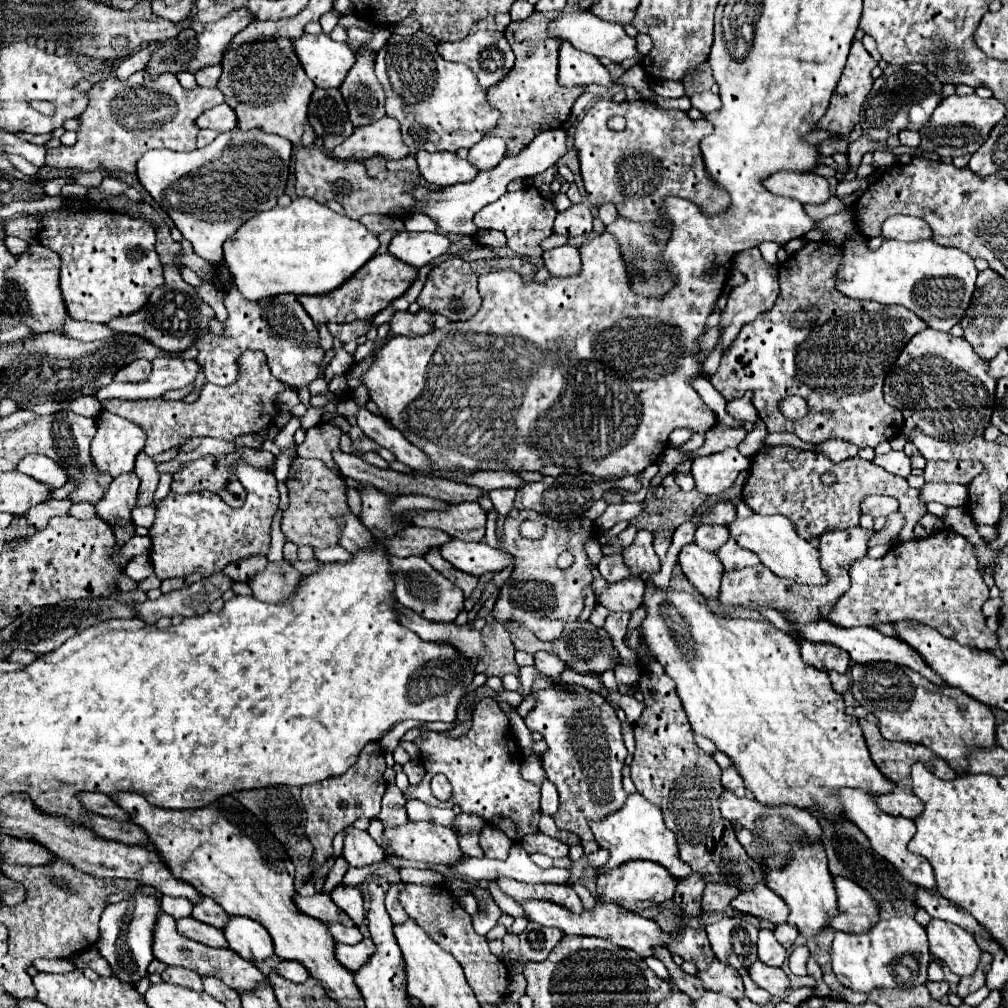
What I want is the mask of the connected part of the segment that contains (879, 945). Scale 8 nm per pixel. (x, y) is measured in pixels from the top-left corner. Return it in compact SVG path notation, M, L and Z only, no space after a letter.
M896 914L888 920L878 920L870 930L860 934L836 932L830 944L830 958L834 974L842 986L870 992L872 988L924 984L932 954L928 950L926 930L912 916Z

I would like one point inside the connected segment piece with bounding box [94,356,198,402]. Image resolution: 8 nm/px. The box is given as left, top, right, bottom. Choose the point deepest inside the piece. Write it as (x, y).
(167, 373)

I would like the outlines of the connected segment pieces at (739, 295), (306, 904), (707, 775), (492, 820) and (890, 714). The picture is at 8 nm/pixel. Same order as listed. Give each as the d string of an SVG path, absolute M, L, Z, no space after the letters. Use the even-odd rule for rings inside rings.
M752 248L752 250L744 250L740 254L734 256L734 268L744 276L746 276L746 282L740 284L738 288L734 288L728 296L728 304L722 312L722 320L720 320L720 326L722 326L722 336L720 336L720 342L722 346L726 348L734 338L736 334L740 332L740 328L748 322L752 322L758 314L762 312L768 312L774 302L776 302L776 296L778 296L778 270L772 268L768 262L764 262L764 258L760 256L760 250L758 248Z
M324 892L320 894L314 894L310 898L304 898L300 894L294 896L294 904L300 912L316 918L316 920L322 920L324 924L328 922L340 922L344 926L354 926L354 922L332 902L332 898Z
M652 660L652 664L642 668L638 682L646 710L634 722L636 752L630 766L630 778L644 798L660 806L666 826L676 834L680 860L700 872L706 882L734 880L740 890L752 888L756 882L764 882L762 866L746 854L736 838L734 826L720 816L716 796L716 792L722 790L720 766L710 754L696 746L686 712L676 696L674 680L668 678L662 666Z
M482 698L474 706L474 722L468 734L460 738L446 738L438 732L424 732L416 738L420 748L420 762L426 768L426 776L418 786L408 786L404 796L408 800L422 800L426 804L444 806L430 790L430 780L434 774L444 774L452 784L450 804L458 806L462 812L478 814L486 818L488 824L500 828L510 840L520 842L526 834L538 830L540 820L540 786L526 782L520 774L524 754L516 746L510 730L510 722L500 710L494 698Z
M854 664L850 668L850 690L854 698L876 718L886 740L918 742L942 756L958 774L964 774L968 748L990 748L996 744L994 714L990 706L974 700L952 686L936 686L922 674L898 664Z

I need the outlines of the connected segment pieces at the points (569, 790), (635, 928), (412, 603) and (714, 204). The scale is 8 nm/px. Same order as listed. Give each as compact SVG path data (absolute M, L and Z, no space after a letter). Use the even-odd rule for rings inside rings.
M558 684L552 690L534 690L534 696L536 704L524 722L532 732L540 732L548 744L548 752L542 754L542 764L560 794L560 808L554 814L554 822L560 830L580 836L584 852L590 854L598 850L598 844L588 828L588 820L600 820L616 812L626 800L622 788L626 746L620 720L606 698L584 686Z
M524 900L518 904L524 908L528 920L532 920L532 922L538 922L542 926L556 926L564 934L572 934L572 936L580 936L580 934L582 936L598 936L598 938L610 940L612 944L618 944L622 948L634 950L638 956L652 956L652 946L666 946L666 940L668 940L666 932L662 932L654 920L642 918L634 912L626 912L614 904L596 902L592 910L584 910L582 914L574 914L568 908L550 904L546 900Z
M390 556L390 562L392 562L392 572L394 572L394 582L396 582L396 600L402 606L418 612L420 616L426 616L426 620L434 620L434 622L456 620L458 612L464 608L464 594L456 584L452 584L448 578L436 572L420 556L410 556L410 558Z
M600 98L586 110L574 132L574 150L580 160L580 172L588 200L592 206L614 202L618 214L628 220L654 222L660 218L660 202L664 196L678 196L698 204L706 214L718 214L730 198L716 188L702 162L700 140L712 132L706 120L690 120L682 110L664 110L644 100L612 102ZM612 116L624 116L626 128L614 132L608 128Z

